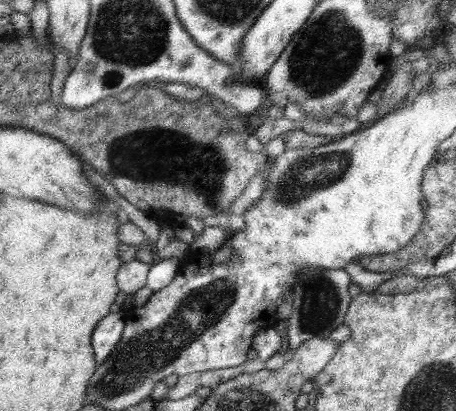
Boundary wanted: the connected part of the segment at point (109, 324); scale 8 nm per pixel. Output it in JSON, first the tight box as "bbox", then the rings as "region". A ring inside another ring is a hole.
{"bbox":[90,311,125,365],"region":[[[124,311],[109,312],[102,317],[93,329],[90,346],[96,365],[99,365],[109,356],[114,346],[117,345],[123,332],[125,316]]]}

